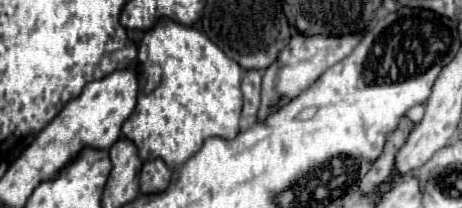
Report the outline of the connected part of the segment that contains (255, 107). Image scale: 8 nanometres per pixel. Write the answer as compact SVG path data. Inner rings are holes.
M245 71L243 81L241 81L241 91L243 91L243 117L257 115L259 111L259 93L261 93L261 71Z

